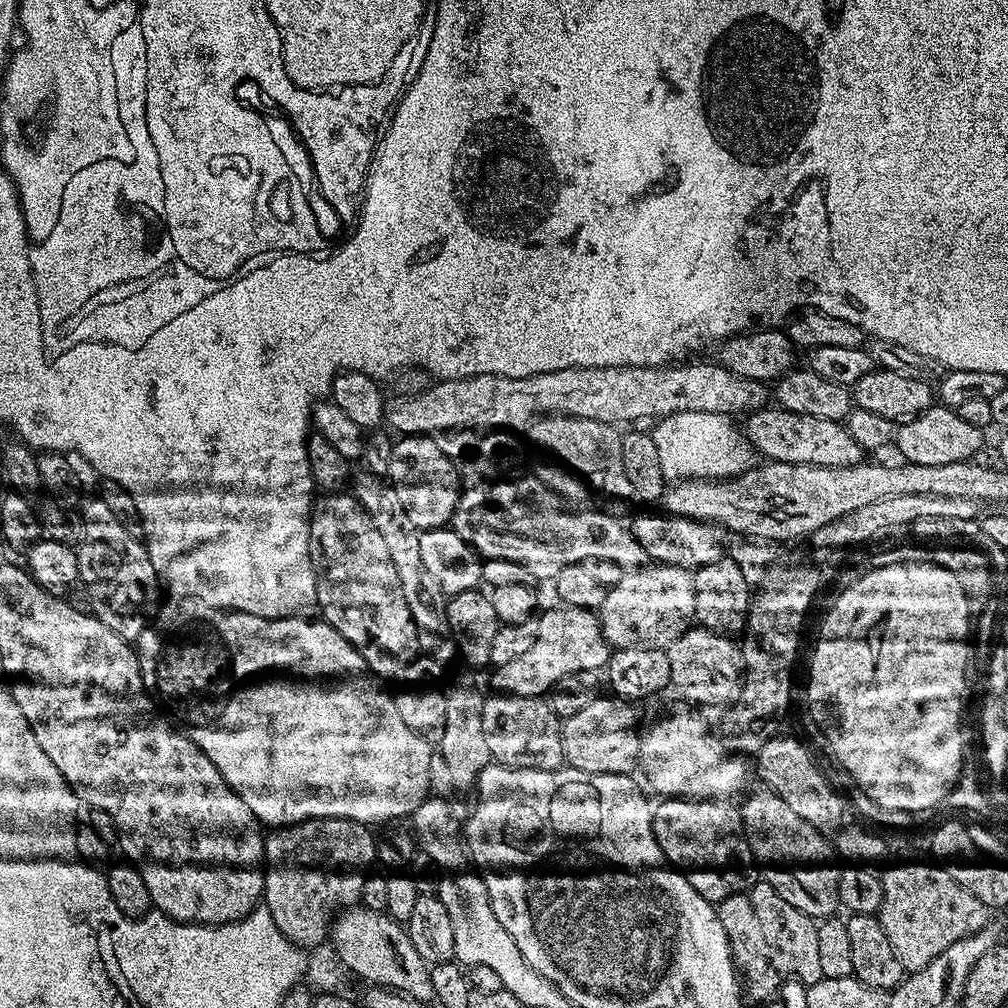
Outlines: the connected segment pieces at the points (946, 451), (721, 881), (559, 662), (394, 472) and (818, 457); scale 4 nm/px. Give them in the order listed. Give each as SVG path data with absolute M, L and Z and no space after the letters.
M933 406L925 410L918 418L905 424L895 425L894 445L905 457L907 463L918 467L937 468L947 464L963 464L971 461L972 456L984 444L985 429L970 426L959 411L943 406Z
M668 798L657 803L652 814L658 846L662 846L665 857L677 869L690 874L692 885L702 898L716 906L733 894L743 893L753 879L748 867L751 864L753 867L754 857L748 837L742 831L741 817L737 813L735 816L724 804L727 803L713 799Z
M569 604L555 607L539 613L540 629L534 646L514 658L514 662L506 662L506 666L493 671L492 684L497 693L543 697L551 692L558 678L578 674L578 670L600 670L607 665L610 645L604 637L599 615L591 608L575 608Z
M404 434L399 439L388 456L387 479L396 488L399 501L405 506L414 526L420 530L445 527L452 519L458 499L453 459L441 450L431 436Z
M779 406L771 407L749 411L748 421L744 424L744 432L748 435L749 442L769 461L781 460L787 464L821 464L827 468L842 468L845 464L854 464L861 459L862 449L854 442L854 438L850 438L843 423L785 412Z

